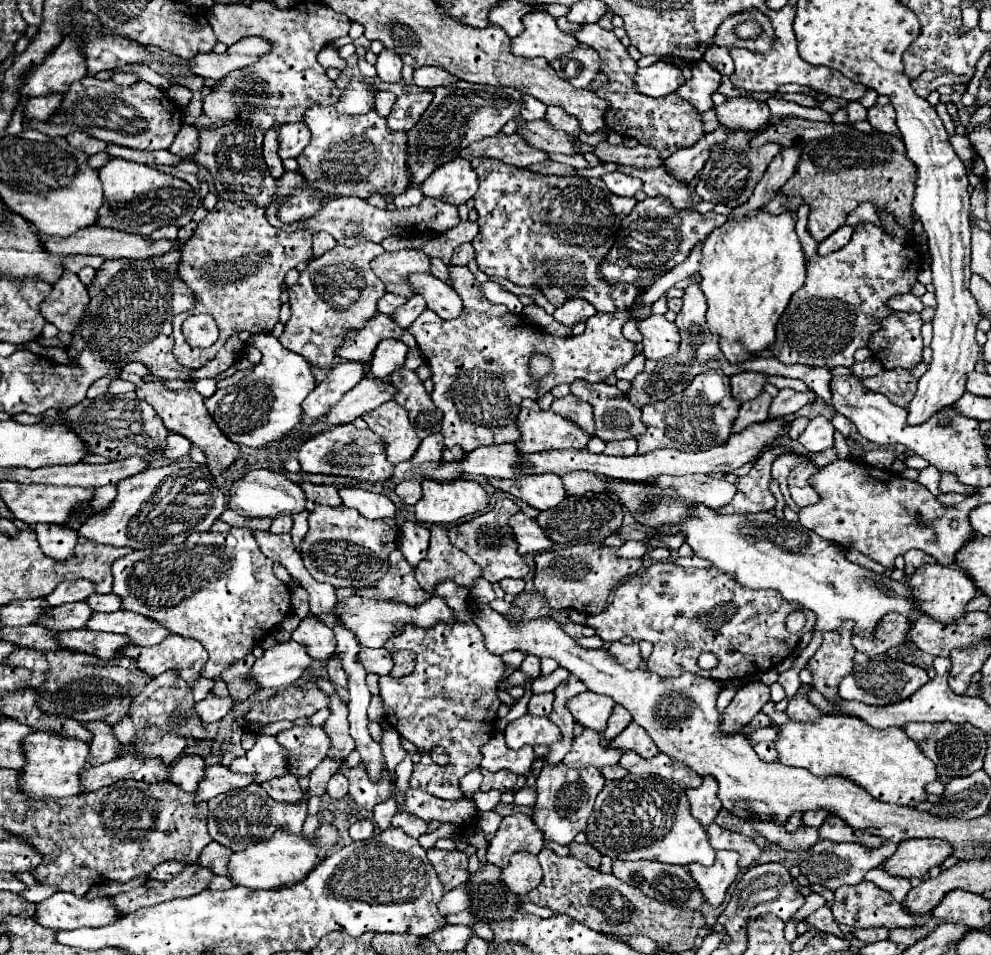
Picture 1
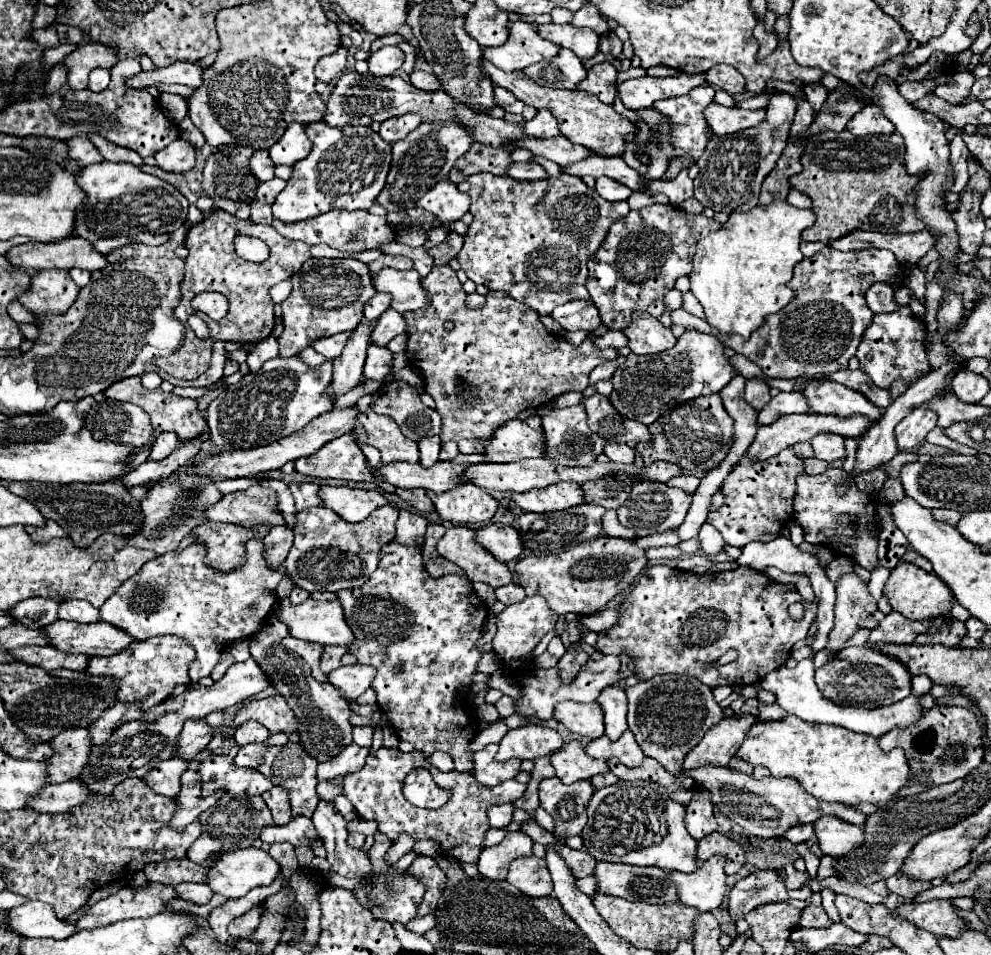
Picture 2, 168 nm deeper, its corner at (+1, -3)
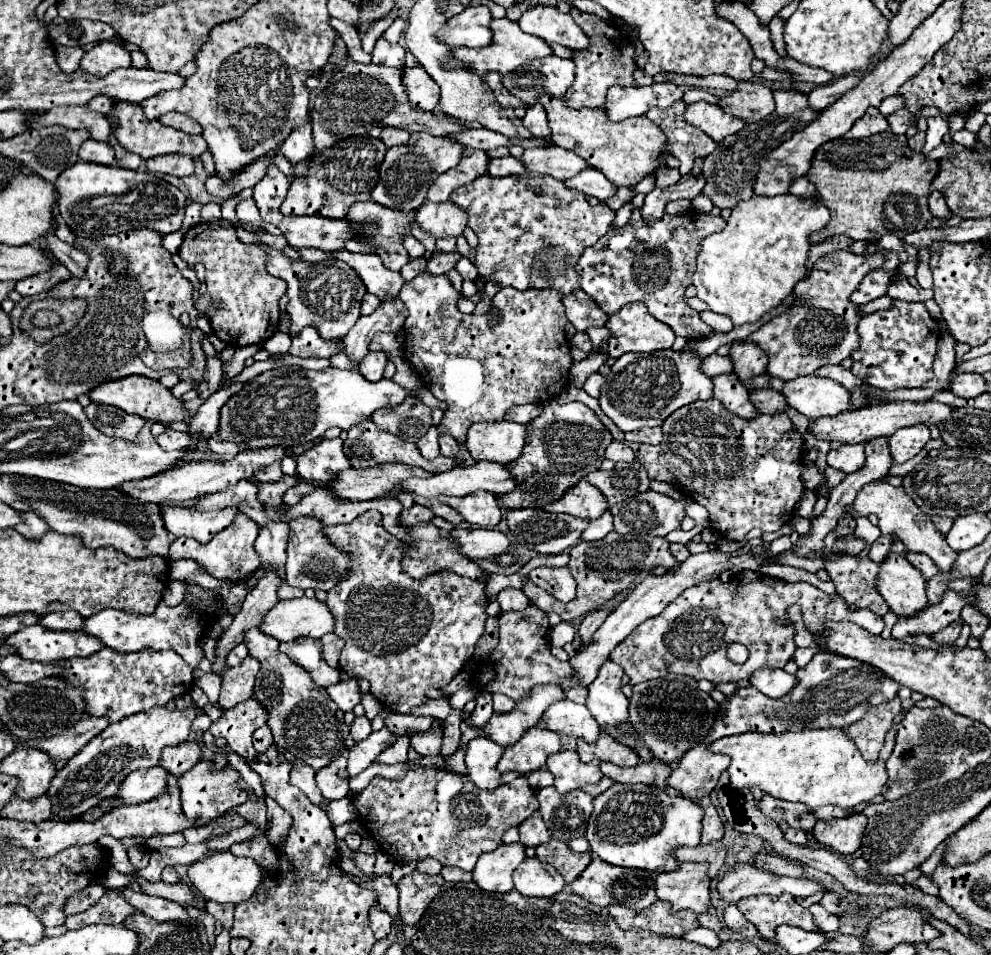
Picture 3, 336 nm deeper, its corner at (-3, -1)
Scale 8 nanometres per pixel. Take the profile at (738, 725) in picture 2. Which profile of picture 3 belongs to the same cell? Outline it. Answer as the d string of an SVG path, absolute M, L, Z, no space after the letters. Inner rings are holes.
M698 744L688 750L680 760L678 768L672 770L666 784L676 788L682 798L700 802L702 796L708 796L720 774L728 768L728 756L708 752L706 744Z

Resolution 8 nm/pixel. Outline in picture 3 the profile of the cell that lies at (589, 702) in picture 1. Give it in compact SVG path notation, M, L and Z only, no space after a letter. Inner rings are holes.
M562 700L560 704L552 704L552 708L544 712L542 720L546 722L548 730L574 736L574 738L582 738L588 744L596 742L600 734L600 726L596 724L588 708L572 700Z

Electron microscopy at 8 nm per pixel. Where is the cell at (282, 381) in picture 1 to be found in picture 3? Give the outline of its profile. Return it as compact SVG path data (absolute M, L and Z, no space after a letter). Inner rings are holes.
M298 366L278 368L256 376L240 396L232 396L232 400L224 404L218 432L224 440L234 444L244 442L252 450L266 446L298 446L320 438L332 426L350 430L380 408L396 408L408 396L410 392L394 380L382 378L378 382L368 382L358 370L328 368L318 372Z

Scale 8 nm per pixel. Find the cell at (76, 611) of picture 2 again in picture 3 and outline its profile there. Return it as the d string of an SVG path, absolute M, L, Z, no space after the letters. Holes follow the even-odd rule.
M66 610L66 612L52 612L40 618L38 622L40 626L48 628L48 630L56 630L56 632L64 632L64 630L80 630L80 624L84 624L82 616L76 616L76 612Z

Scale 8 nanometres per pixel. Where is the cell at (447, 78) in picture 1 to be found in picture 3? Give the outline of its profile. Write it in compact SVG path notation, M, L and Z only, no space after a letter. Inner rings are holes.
M404 68L402 70L402 84L406 88L408 102L414 110L430 112L438 104L440 88L432 84L432 78L424 72L424 68Z

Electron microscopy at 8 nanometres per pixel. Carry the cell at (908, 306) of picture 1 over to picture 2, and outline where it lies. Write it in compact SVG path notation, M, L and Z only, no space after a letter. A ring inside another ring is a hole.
M874 284L872 288L868 288L868 294L866 294L866 302L870 306L870 310L874 314L882 314L882 312L894 312L896 308L902 308L896 298L894 298L894 292L884 286L884 284Z

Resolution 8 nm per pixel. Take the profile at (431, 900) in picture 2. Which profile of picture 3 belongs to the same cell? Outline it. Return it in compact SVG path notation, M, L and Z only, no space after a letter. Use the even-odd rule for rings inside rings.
M412 872L404 876L398 884L400 892L400 916L404 924L416 924L420 916L424 914L424 908L432 902L432 898L440 892L440 886L444 884L442 876L428 876L422 872Z

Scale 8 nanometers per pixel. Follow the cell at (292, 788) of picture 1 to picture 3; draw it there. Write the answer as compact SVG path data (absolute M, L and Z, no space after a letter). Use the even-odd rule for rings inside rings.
M266 796L266 806L268 806L268 820L270 820L270 826L266 830L266 838L270 844L276 844L280 838L284 838L290 830L290 824L292 824L292 816L282 810L270 796Z

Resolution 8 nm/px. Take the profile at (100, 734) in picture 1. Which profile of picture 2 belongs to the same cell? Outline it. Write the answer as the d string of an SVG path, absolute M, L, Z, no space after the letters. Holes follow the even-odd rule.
M72 728L72 730L62 730L56 738L56 758L50 758L50 784L60 784L68 782L72 778L78 778L88 764L90 752L92 752L92 736L88 728Z

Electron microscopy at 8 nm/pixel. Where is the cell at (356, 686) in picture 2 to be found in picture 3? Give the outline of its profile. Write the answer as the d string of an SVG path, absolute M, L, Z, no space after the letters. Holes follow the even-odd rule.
M354 678L350 680L342 680L340 684L334 684L332 688L326 688L326 692L330 694L330 698L338 704L338 708L342 712L352 712L352 708L360 702L360 692L358 692L358 684Z

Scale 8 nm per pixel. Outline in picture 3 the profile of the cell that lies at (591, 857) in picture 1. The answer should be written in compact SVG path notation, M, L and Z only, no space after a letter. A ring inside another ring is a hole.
M550 840L548 844L538 846L536 848L536 858L552 864L568 884L574 882L580 876L580 872L584 872L584 868L592 860L588 852L586 854L576 854L564 842L558 842L558 840Z

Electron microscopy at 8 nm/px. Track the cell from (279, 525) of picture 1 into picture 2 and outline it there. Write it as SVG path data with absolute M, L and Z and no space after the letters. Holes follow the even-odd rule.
M272 526L266 542L266 562L268 566L276 566L276 562L282 562L288 556L288 550L294 542L294 532L288 526Z

